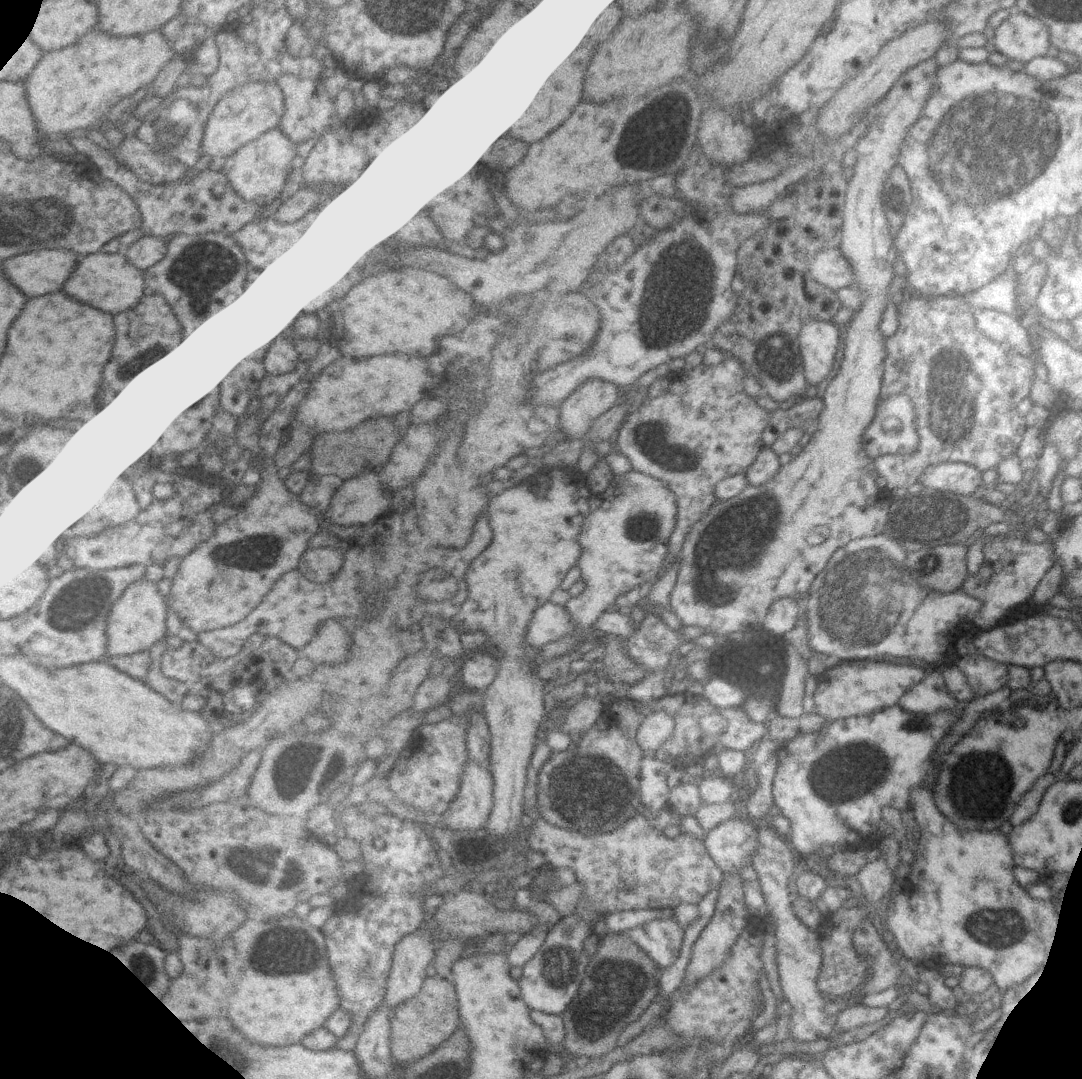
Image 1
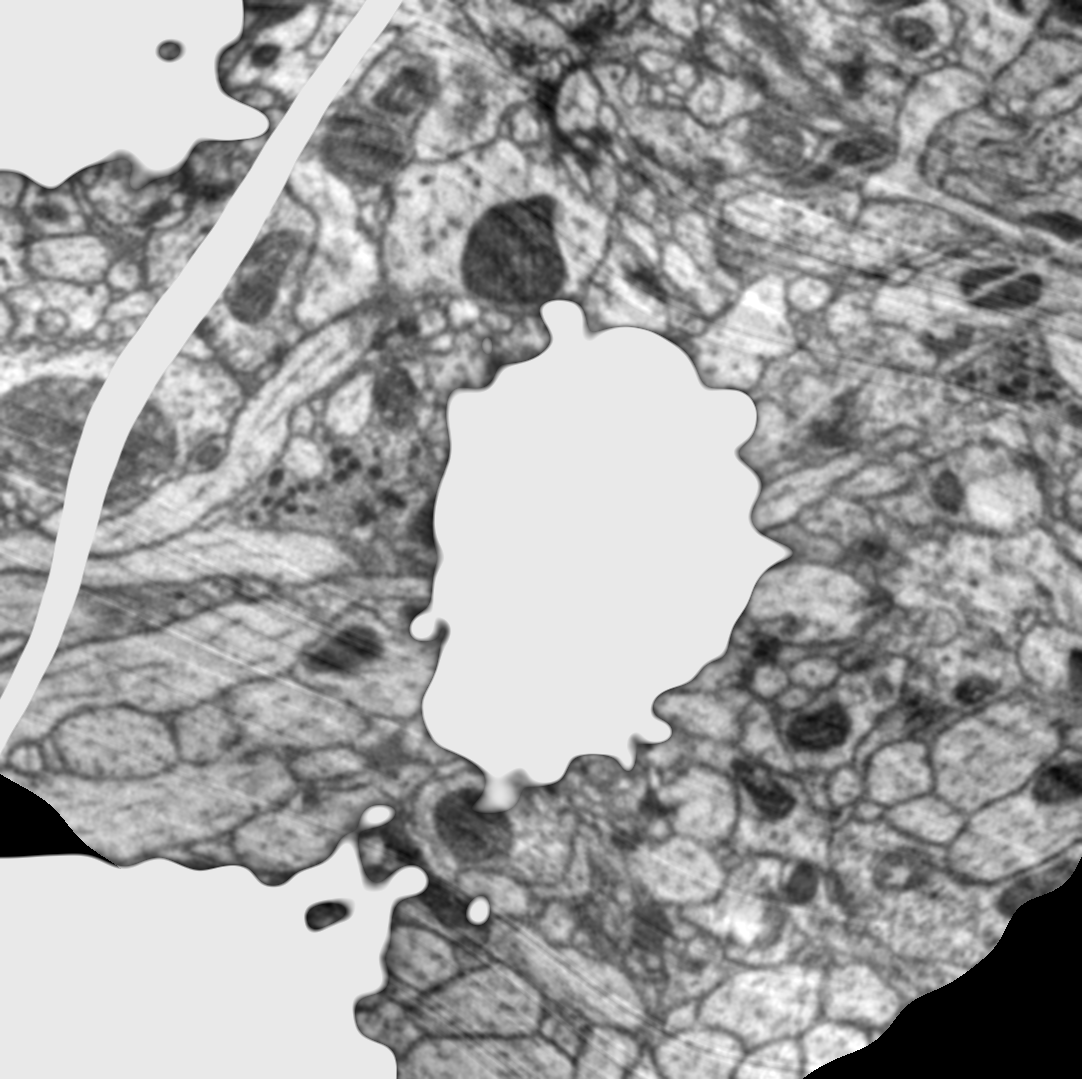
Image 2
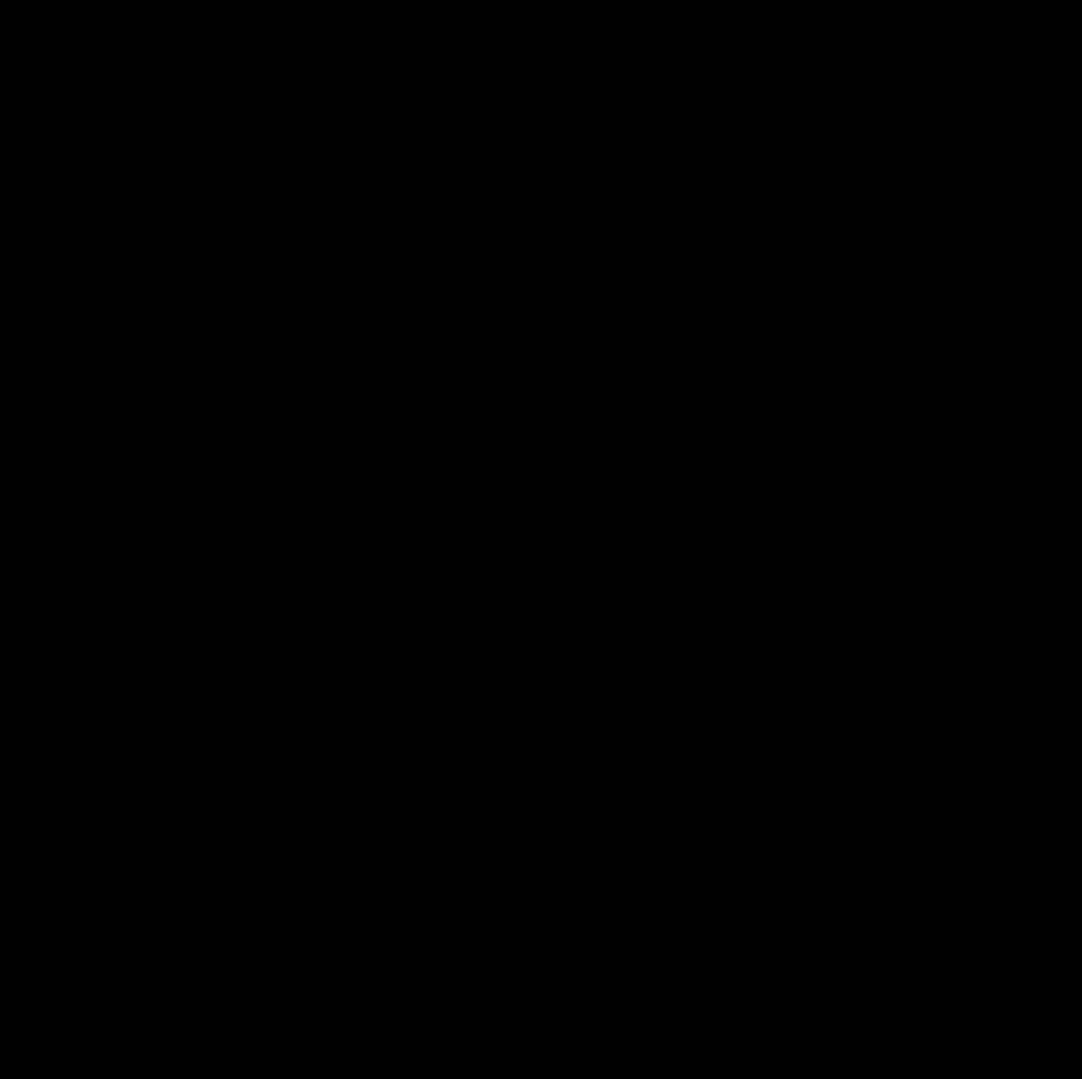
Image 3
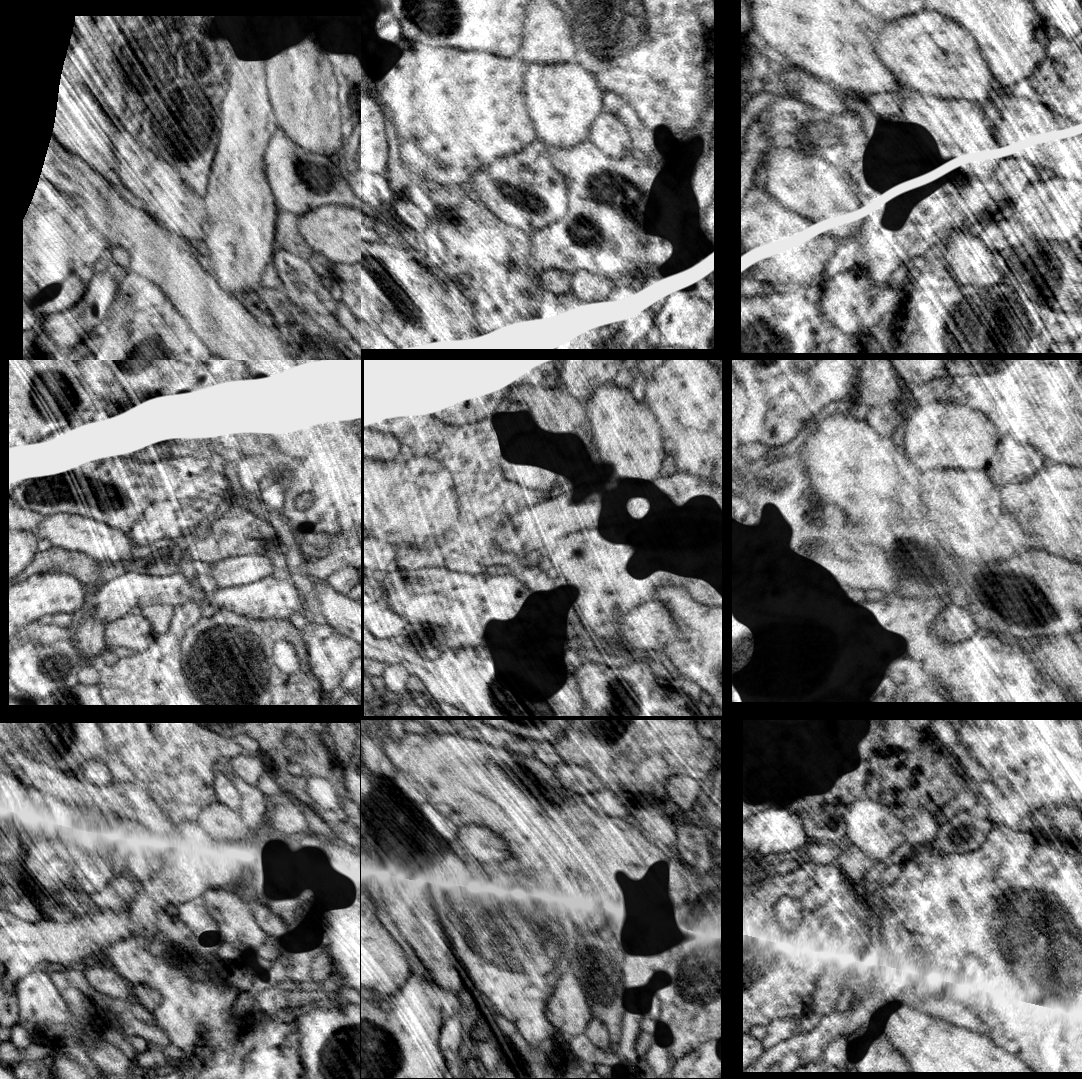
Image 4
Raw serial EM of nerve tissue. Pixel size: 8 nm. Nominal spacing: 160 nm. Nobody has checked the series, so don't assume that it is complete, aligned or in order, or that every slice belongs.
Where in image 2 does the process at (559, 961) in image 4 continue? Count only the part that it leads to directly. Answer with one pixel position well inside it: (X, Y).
(474, 85)

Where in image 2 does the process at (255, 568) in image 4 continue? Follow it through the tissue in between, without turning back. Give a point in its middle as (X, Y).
(939, 95)

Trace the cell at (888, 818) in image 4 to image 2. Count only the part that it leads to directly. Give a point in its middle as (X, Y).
(305, 458)

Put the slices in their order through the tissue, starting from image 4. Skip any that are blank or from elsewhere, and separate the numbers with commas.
4, 1, 2

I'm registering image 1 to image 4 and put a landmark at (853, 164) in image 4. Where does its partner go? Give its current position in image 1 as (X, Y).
(205, 92)

